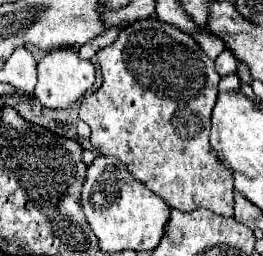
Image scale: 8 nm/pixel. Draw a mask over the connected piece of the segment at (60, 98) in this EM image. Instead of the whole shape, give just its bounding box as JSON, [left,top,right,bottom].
[35,48,95,108]

